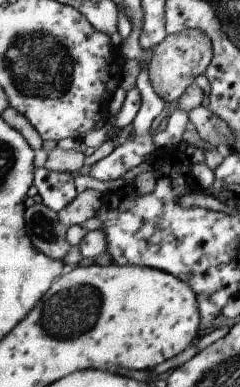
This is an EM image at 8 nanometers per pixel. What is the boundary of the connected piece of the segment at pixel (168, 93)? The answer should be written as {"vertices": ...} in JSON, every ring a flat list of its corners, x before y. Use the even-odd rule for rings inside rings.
{"vertices":[[191,28,166,34,153,48,150,49,151,58,146,65,147,76,154,93,167,105,176,102,194,77,205,72,212,57,211,41,200,30]]}

